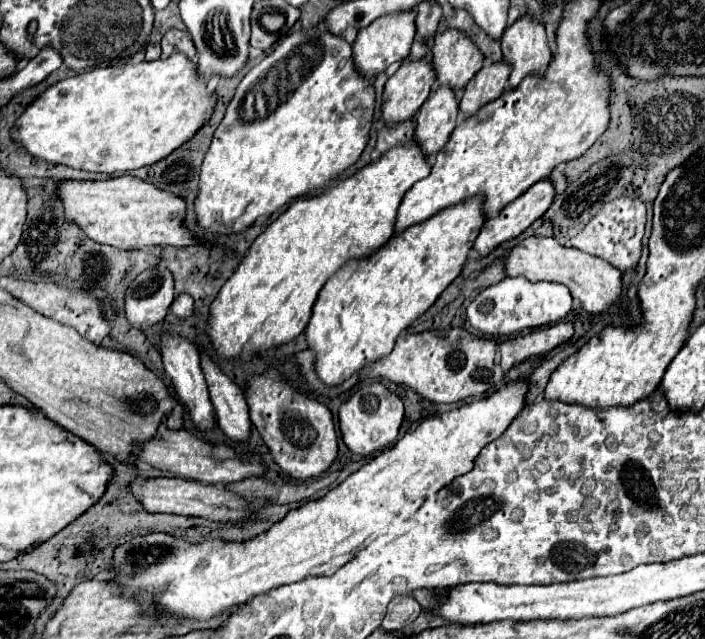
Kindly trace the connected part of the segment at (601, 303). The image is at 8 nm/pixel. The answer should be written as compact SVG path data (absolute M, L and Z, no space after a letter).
M527 238L517 244L507 258L507 276L523 276L531 282L559 282L571 290L581 308L589 314L601 314L613 304L619 304L623 292L623 274L609 262L585 254L577 248L561 246L555 238Z

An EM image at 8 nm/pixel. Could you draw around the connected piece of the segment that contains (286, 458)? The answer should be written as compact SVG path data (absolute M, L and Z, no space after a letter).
M269 368L261 376L249 378L247 390L247 404L253 426L259 430L263 442L267 444L275 464L281 468L283 474L309 480L325 474L329 466L335 462L339 446L337 446L337 432L335 422L329 408L309 396L293 392L293 386L287 384L277 370Z

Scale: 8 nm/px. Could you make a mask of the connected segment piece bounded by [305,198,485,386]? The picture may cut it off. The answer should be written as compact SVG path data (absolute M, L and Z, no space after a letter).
M471 198L453 208L447 208L427 222L415 224L403 232L403 236L393 236L385 246L365 260L351 262L343 266L335 276L331 276L325 288L319 292L317 302L311 312L311 320L305 328L307 348L315 352L315 374L325 386L339 386L363 366L387 356L397 336L409 328L419 316L423 316L439 298L439 294L459 276L471 244L479 236L485 216L481 214L481 200Z

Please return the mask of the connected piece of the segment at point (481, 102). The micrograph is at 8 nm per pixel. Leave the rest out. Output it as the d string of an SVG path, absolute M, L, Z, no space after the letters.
M503 62L481 68L479 74L475 74L473 80L463 90L463 98L459 104L463 118L473 116L479 108L489 104L493 98L499 98L507 88L509 72L511 72L509 66Z

